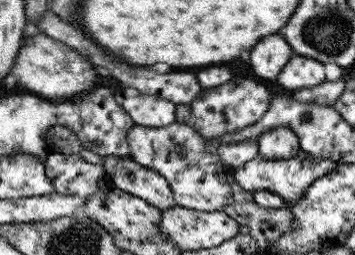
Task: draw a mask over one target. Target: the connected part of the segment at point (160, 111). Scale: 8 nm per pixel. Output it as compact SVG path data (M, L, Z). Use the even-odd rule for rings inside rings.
M135 96L125 98L123 108L133 119L134 124L149 128L161 128L176 121L175 107L177 104L158 96Z

